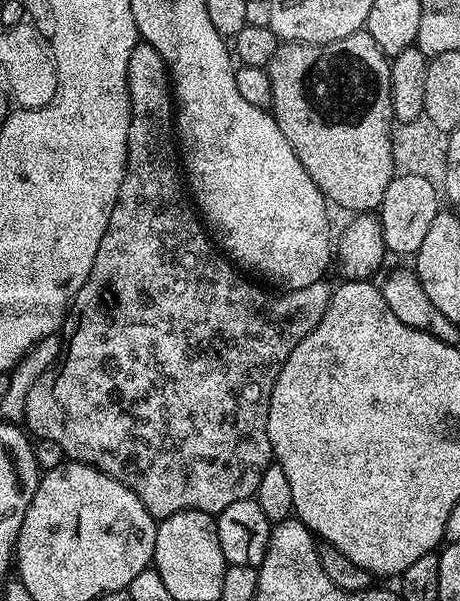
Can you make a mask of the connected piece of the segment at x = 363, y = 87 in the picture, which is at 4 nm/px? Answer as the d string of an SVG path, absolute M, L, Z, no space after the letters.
M367 29L329 43L281 42L266 68L272 90L270 114L278 129L282 129L282 137L290 141L290 149L294 149L298 161L302 161L302 169L310 173L310 181L318 185L325 200L332 205L337 203L348 211L356 211L352 213L375 212L394 178L391 68L389 56L378 49L378 44Z

